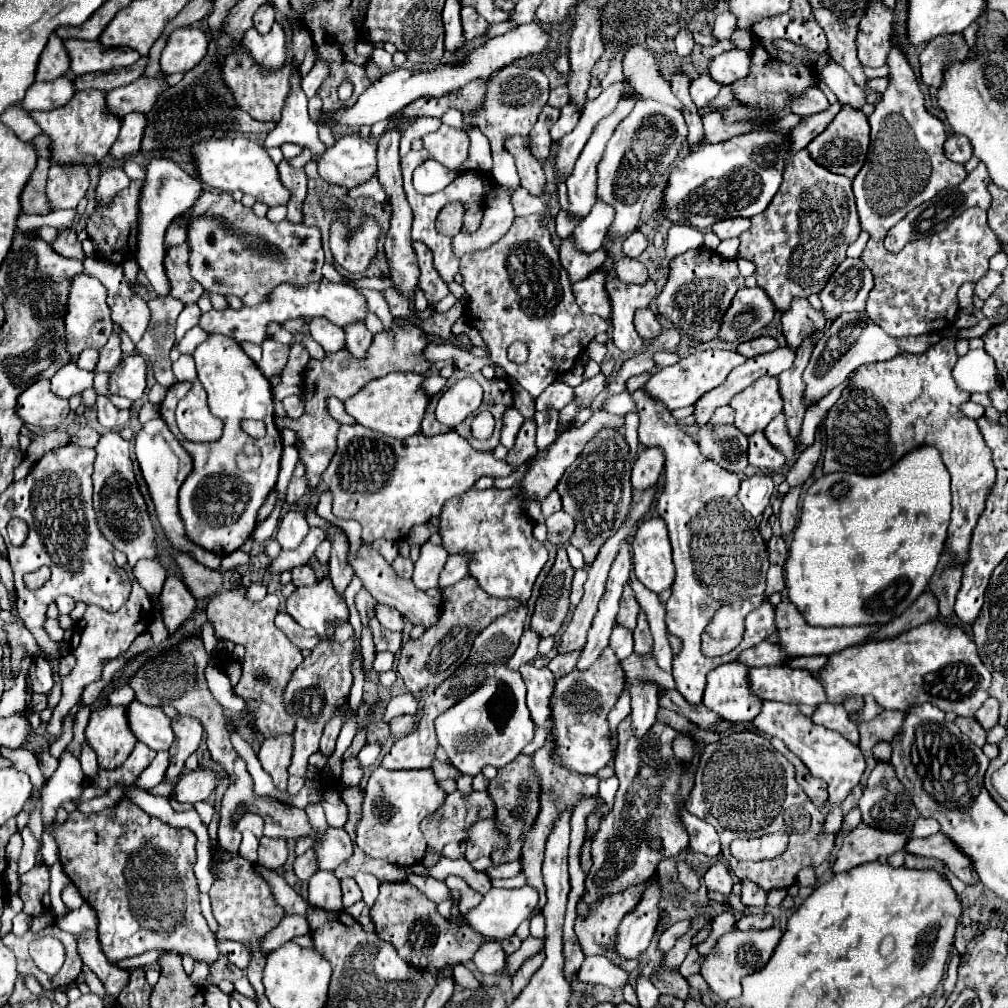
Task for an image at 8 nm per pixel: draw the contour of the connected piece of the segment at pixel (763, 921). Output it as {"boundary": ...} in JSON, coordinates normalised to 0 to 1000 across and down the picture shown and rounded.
{"boundary":[[[753,906],[753,908],[743,908],[731,914],[731,922],[763,922],[767,920],[767,910],[763,906]]]}

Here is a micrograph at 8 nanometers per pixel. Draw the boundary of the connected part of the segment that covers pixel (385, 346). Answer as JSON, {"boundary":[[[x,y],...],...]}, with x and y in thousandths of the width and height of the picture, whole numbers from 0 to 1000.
{"boundary":[[[400,316],[402,324],[394,324],[390,320],[390,328],[378,328],[370,334],[370,342],[364,348],[364,356],[352,356],[350,352],[344,350],[344,346],[336,348],[336,350],[324,350],[320,358],[309,356],[305,360],[305,368],[303,368],[303,378],[301,378],[301,392],[303,392],[303,410],[297,416],[291,417],[285,414],[273,414],[273,421],[277,427],[286,425],[295,428],[295,434],[301,438],[299,443],[299,457],[305,465],[305,477],[307,477],[307,493],[314,493],[314,481],[316,475],[320,471],[320,467],[324,465],[324,459],[328,459],[328,453],[332,451],[332,443],[334,443],[334,428],[336,428],[336,420],[326,412],[322,396],[324,394],[336,394],[338,398],[346,396],[348,392],[352,392],[362,380],[374,376],[374,374],[382,374],[388,368],[412,368],[412,370],[422,370],[428,360],[424,360],[424,356],[420,356],[420,352],[416,352],[416,348],[420,348],[420,344],[424,344],[424,336],[422,330],[408,322],[404,316]]]}

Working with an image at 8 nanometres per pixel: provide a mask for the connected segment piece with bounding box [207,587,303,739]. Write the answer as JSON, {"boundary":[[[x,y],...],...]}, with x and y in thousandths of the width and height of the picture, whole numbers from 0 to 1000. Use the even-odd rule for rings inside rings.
{"boundary":[[[243,582],[217,586],[209,592],[209,596],[205,600],[205,614],[211,618],[213,632],[217,636],[225,634],[231,638],[239,638],[245,644],[243,654],[241,654],[241,672],[239,672],[237,680],[233,682],[233,686],[239,691],[247,693],[245,703],[251,703],[253,719],[265,733],[267,733],[267,729],[289,727],[293,723],[293,711],[289,711],[285,707],[285,701],[281,697],[281,686],[283,686],[285,678],[289,676],[291,666],[301,656],[299,646],[281,630],[281,626],[277,626],[271,620],[275,602],[277,602],[277,594],[269,588],[261,596],[249,598],[243,592]],[[261,674],[273,676],[273,682],[267,682],[267,678],[263,678]]]}

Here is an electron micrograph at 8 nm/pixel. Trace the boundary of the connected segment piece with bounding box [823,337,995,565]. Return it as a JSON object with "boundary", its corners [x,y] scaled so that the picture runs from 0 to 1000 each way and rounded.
{"boundary":[[[936,334],[914,352],[896,350],[882,358],[852,364],[846,370],[846,382],[836,388],[818,416],[820,447],[816,467],[872,471],[902,447],[914,441],[926,441],[932,445],[943,471],[945,487],[945,509],[938,545],[947,555],[947,561],[957,561],[963,529],[987,481],[987,461],[967,416],[951,408],[953,400],[961,398],[961,390],[953,388],[943,372],[947,360],[947,334]]]}

